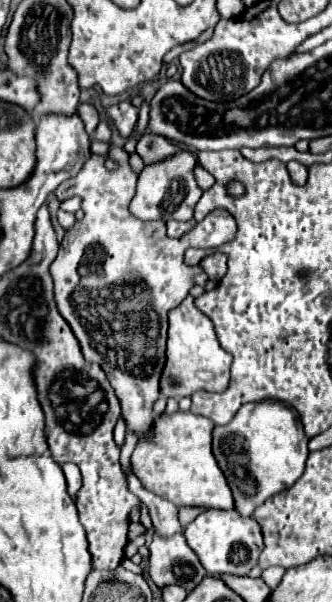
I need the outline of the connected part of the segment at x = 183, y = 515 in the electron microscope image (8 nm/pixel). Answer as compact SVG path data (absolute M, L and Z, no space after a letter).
M180 508L178 510L178 520L180 520L182 526L188 526L200 512L202 512L202 508Z

